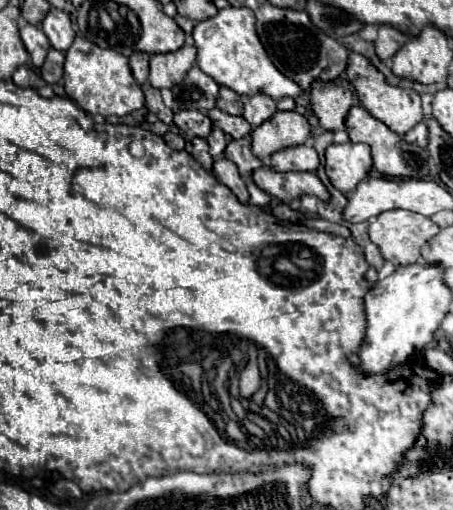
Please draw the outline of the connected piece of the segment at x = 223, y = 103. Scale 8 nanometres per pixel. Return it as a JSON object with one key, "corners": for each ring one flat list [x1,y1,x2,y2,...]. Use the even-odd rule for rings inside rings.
{"corners":[[221,86,219,90,219,98,217,98,217,108,229,112,229,114,241,114,243,112,243,100,237,92,233,92,231,88]]}

